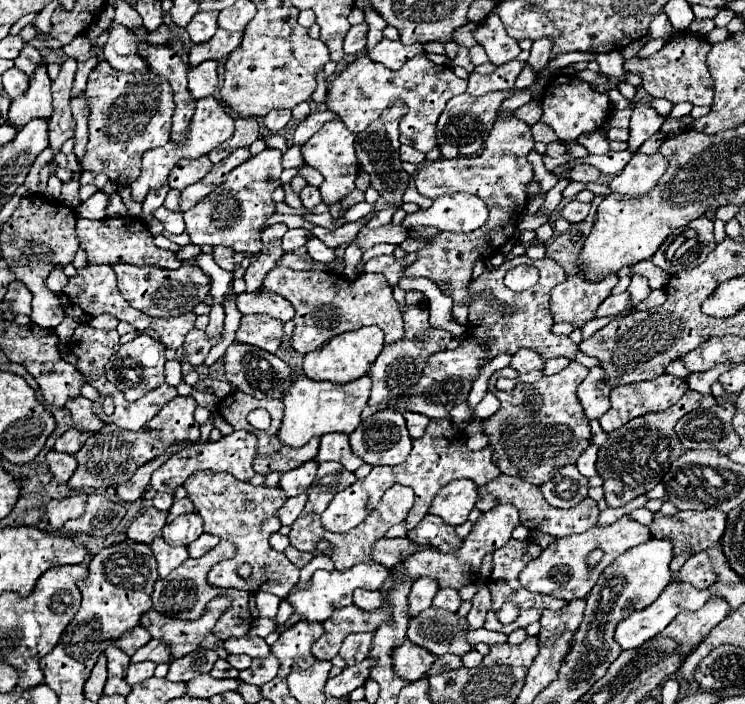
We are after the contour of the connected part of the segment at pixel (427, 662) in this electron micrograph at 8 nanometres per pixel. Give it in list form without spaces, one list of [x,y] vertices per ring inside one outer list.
[[[405,640],[401,646],[397,646],[391,658],[393,658],[393,670],[409,682],[423,678],[427,668],[431,668],[435,660],[431,652],[427,652],[421,646],[415,646],[411,640]]]

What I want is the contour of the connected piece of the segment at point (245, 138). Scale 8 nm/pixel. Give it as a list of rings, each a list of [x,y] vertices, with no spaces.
[[[237,118],[233,136],[229,140],[225,140],[219,148],[211,150],[207,156],[209,156],[209,160],[213,160],[213,164],[217,164],[219,160],[227,158],[233,150],[237,150],[241,146],[251,146],[253,142],[255,142],[255,120],[253,118]]]

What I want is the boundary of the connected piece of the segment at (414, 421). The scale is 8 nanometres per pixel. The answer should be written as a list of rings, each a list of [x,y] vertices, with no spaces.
[[[405,412],[403,416],[405,416],[405,420],[407,420],[407,426],[409,426],[409,432],[411,432],[413,438],[421,438],[421,436],[425,434],[429,422],[431,422],[427,416],[423,416],[423,414],[419,414],[419,412],[415,412],[415,414],[413,414],[413,412]]]

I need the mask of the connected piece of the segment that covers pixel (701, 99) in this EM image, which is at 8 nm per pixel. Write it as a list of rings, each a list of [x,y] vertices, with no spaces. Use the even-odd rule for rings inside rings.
[[[675,32],[667,44],[649,58],[631,58],[625,60],[625,70],[635,72],[643,78],[641,86],[653,98],[665,98],[673,104],[691,102],[693,106],[711,106],[713,104],[713,82],[705,66],[705,56],[709,54],[711,44],[691,32]]]

